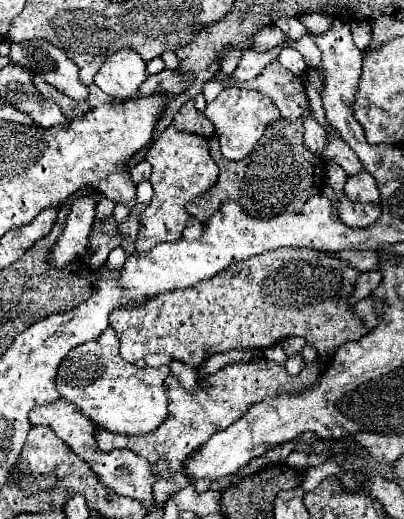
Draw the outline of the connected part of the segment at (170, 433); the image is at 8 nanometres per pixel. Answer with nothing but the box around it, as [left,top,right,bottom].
[96,357,322,503]

